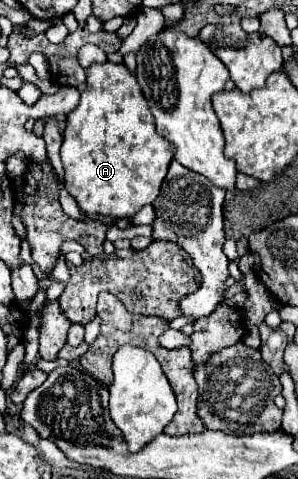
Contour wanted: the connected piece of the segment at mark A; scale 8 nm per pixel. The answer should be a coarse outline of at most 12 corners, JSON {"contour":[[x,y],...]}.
{"contour":[[92,64],[60,148],[90,216],[156,200],[176,148],[124,64]]}

